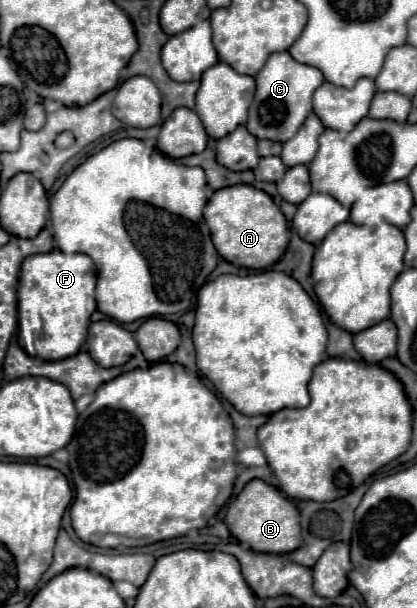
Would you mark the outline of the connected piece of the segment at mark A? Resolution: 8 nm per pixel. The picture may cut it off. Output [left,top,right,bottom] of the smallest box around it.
[203,185,289,269]

